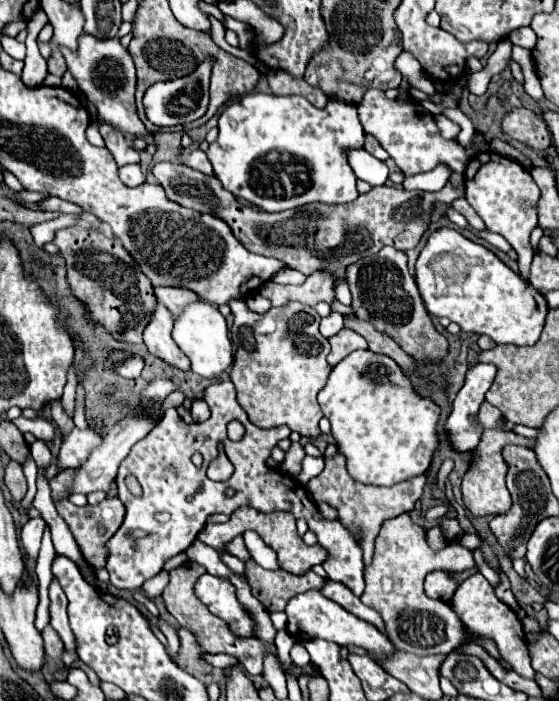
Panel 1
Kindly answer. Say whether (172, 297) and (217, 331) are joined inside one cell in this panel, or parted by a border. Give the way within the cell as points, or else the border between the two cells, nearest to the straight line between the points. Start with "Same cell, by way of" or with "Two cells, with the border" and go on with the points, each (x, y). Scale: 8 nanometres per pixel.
Two cells, with the border (176, 317), (179, 317), (180, 313), (183, 313), (183, 310), (189, 304), (194, 304), (196, 301), (199, 301), (200, 299)

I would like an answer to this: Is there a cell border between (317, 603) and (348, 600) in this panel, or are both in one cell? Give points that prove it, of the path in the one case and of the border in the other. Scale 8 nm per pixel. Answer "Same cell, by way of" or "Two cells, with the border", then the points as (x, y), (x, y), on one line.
Two cells, with the border (319, 591), (329, 600), (340, 604), (347, 612), (366, 620), (368, 623), (374, 624), (381, 632), (384, 632)

